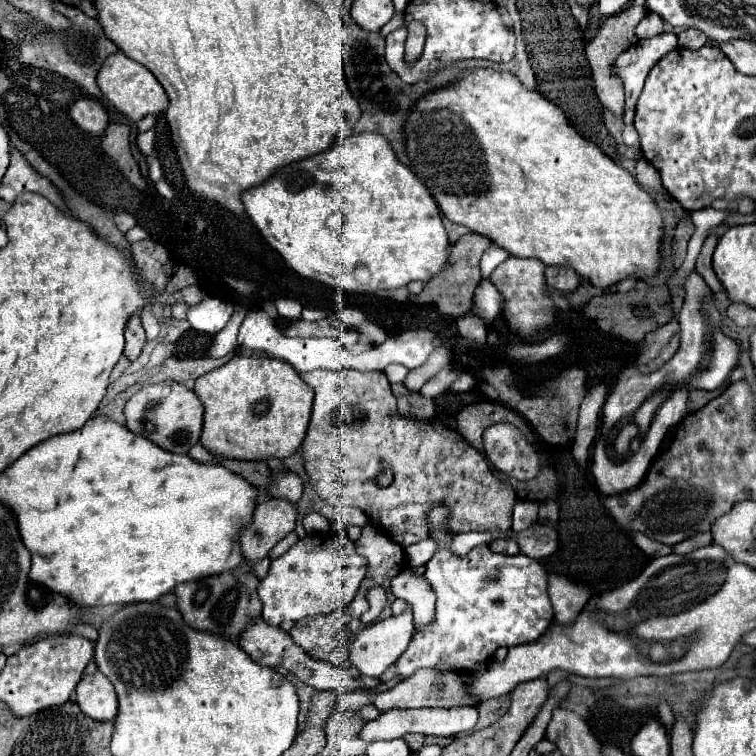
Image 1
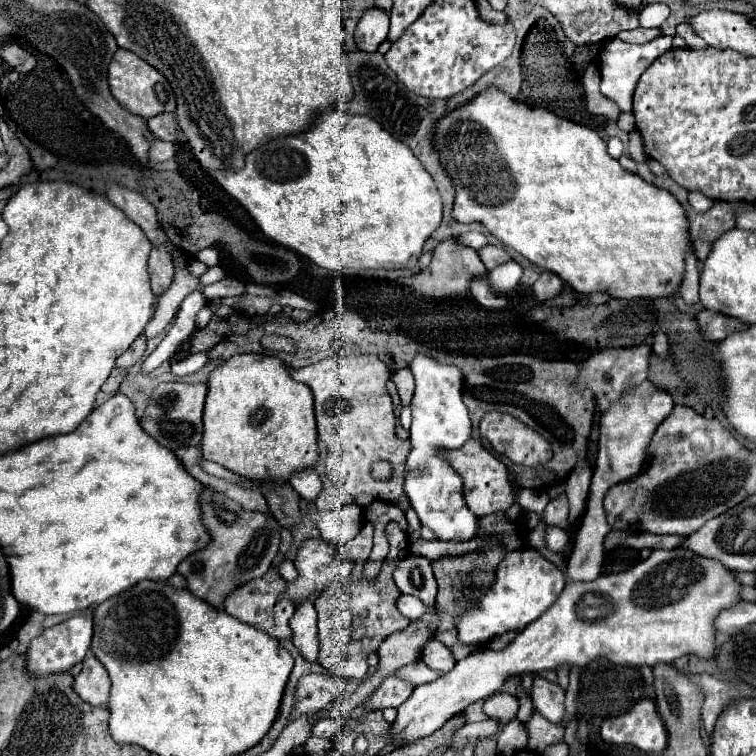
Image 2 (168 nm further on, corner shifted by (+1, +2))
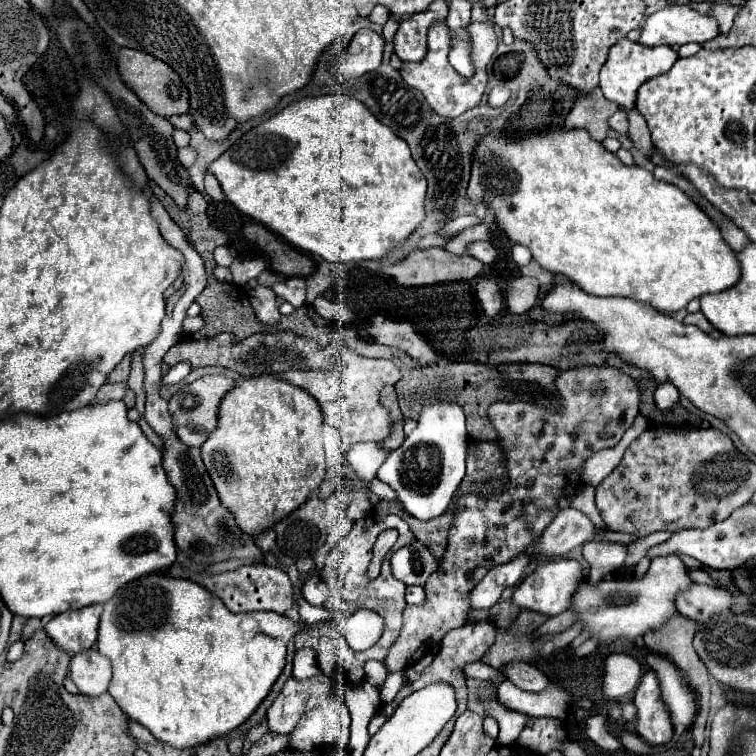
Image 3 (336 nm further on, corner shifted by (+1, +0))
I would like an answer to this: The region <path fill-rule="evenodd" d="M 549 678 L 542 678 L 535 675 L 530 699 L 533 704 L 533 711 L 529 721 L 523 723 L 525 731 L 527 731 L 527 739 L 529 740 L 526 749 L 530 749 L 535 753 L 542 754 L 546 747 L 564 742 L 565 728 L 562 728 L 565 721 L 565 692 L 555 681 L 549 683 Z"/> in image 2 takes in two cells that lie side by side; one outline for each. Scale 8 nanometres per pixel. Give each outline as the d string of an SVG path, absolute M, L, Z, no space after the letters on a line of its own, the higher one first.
M535 675L530 699L533 711L538 712L550 724L563 725L565 721L565 692L555 681L549 683L549 678Z
M532 711L529 721L523 723L529 740L526 749L542 754L546 747L564 742L565 728L550 724L538 712Z

